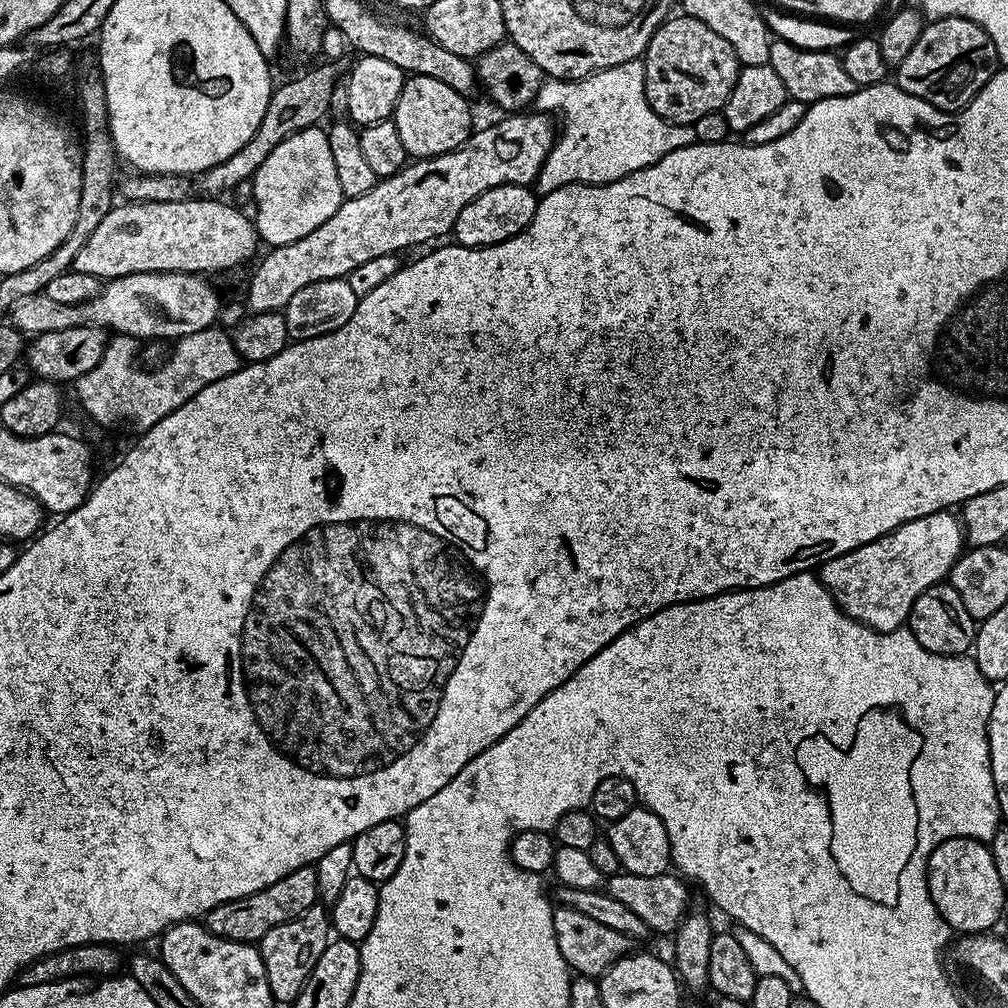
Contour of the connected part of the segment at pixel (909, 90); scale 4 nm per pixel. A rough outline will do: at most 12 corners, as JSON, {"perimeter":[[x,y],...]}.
{"perimeter":[[925,23],[894,83],[958,112],[996,71],[990,34]]}

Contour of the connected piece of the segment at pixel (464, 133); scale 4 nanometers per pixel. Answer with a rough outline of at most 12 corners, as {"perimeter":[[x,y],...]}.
{"perimeter":[[409,75],[394,113],[409,157],[461,148],[471,103]]}

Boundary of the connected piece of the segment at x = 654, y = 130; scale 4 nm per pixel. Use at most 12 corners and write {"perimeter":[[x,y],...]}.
{"perimeter":[[643,59],[545,79],[561,120],[534,185],[609,184],[697,143],[658,115]]}

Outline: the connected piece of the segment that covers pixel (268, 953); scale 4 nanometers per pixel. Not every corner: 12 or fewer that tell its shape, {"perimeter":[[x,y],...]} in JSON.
{"perimeter":[[323,903],[258,941],[277,1005],[298,998],[330,939]]}

